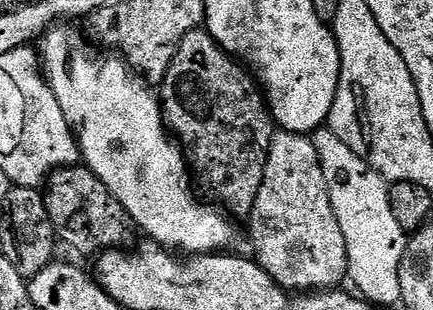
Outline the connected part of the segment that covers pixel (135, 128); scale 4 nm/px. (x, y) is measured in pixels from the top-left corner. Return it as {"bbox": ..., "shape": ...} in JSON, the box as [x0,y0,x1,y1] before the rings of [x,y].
{"bbox":[43,36,232,254],"shape":[[[51,36],[43,41],[43,71],[48,87],[75,135],[83,167],[104,183],[108,193],[123,208],[125,217],[135,227],[137,224],[152,239],[149,241],[153,245],[177,253],[192,252],[188,254],[216,254],[227,249],[224,247],[232,240],[232,228],[227,224],[229,221],[219,211],[200,212],[200,204],[192,193],[192,180],[188,177],[190,165],[164,123],[162,104],[157,93],[155,96],[152,93],[155,91],[123,59],[91,60],[80,52],[72,56],[72,47],[76,44],[74,37]]]}

